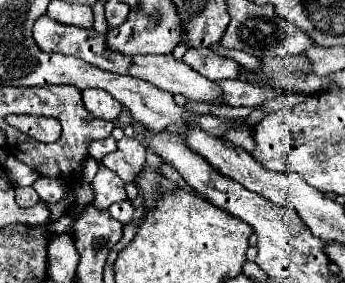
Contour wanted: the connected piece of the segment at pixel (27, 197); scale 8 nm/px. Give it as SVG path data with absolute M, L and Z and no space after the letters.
M16 187L16 201L18 201L18 205L22 205L26 209L30 205L36 205L40 201L40 197L32 187Z

